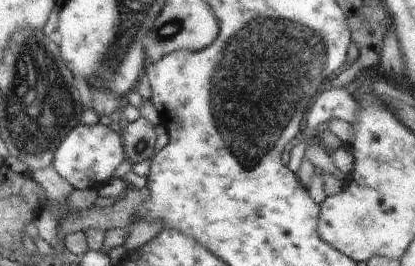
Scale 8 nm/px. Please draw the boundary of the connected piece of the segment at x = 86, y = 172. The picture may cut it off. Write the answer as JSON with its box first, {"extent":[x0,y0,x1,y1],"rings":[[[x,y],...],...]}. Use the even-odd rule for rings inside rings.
{"extent":[51,123,125,189],"rings":[[[99,123],[92,126],[78,124],[58,145],[51,164],[72,189],[93,189],[101,183],[109,183],[109,179],[113,177],[113,171],[119,167],[119,163],[125,157],[123,146],[124,143],[121,143],[119,135],[113,133],[109,126]]]}

